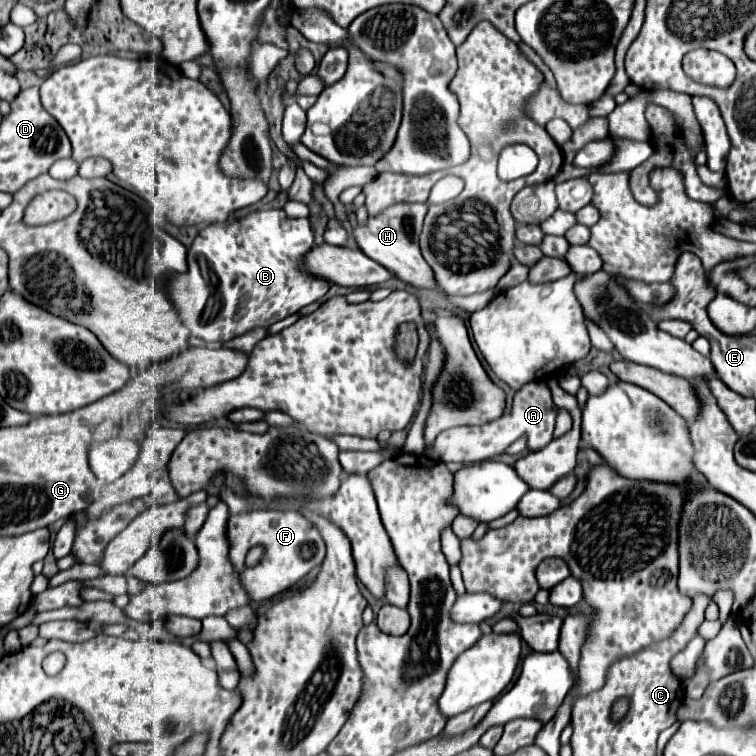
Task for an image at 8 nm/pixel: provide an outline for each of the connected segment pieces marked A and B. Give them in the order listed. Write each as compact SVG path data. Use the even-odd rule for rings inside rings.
M529 382L527 386L515 392L513 408L509 414L503 414L501 418L487 422L483 426L461 426L461 428L449 428L441 432L435 438L435 444L433 444L433 450L429 450L429 456L441 462L459 462L459 464L483 462L483 460L503 454L503 450L515 440L519 440L521 436L527 438L527 450L537 452L553 440L557 412L559 408L553 404L549 386L545 382Z
M283 209L258 210L235 220L215 222L203 228L187 252L187 274L181 294L169 294L173 306L179 310L181 322L189 332L205 342L227 342L257 326L271 326L289 314L299 312L303 306L317 302L329 290L329 282L307 274L301 268L301 256L315 244L315 232L309 218L287 218ZM197 256L201 256L217 280L197 280Z

